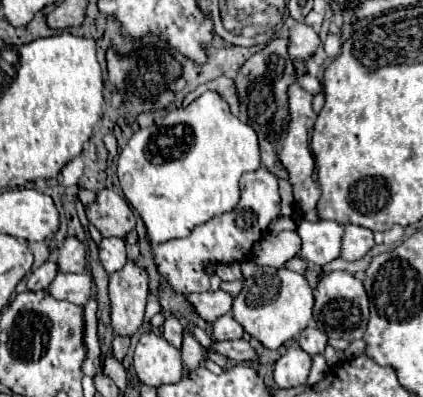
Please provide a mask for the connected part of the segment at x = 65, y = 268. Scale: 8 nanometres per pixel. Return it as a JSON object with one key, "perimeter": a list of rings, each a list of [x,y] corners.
{"perimeter":[[[65,238],[63,246],[59,248],[59,272],[83,272],[85,270],[85,246],[77,238]]]}

